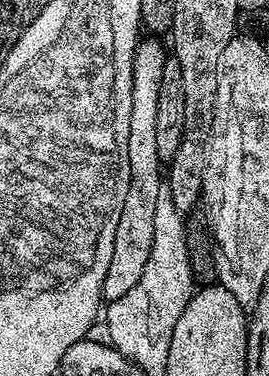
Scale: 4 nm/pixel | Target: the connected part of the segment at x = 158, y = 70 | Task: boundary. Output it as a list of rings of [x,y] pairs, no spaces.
[[[143,38],[140,39],[139,43],[135,45],[135,57],[133,58],[133,106],[131,107],[131,113],[129,114],[129,190],[125,190],[125,206],[121,206],[121,218],[117,221],[117,234],[113,238],[113,258],[109,262],[109,274],[105,276],[105,282],[103,283],[103,299],[104,301],[110,302],[116,300],[117,298],[123,297],[124,294],[129,294],[129,290],[133,290],[133,286],[137,286],[137,282],[141,279],[141,273],[145,271],[145,262],[149,262],[149,250],[153,250],[153,217],[155,211],[157,211],[157,193],[161,191],[165,187],[165,168],[159,159],[159,155],[157,154],[157,102],[161,99],[161,74],[165,74],[165,62],[169,59],[168,49],[165,47],[163,49],[163,44],[159,38]]]

